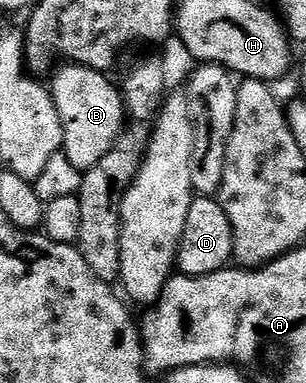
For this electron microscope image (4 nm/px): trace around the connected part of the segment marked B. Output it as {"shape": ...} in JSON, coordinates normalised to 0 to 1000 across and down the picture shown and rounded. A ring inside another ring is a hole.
{"shape":[[[252,167],[212,170],[173,185],[176,217],[160,217],[157,232],[176,251],[209,334],[199,399],[216,402],[255,444],[278,449],[327,428],[386,373],[418,319],[418,290],[395,232],[376,217],[369,225],[337,185]]]}

